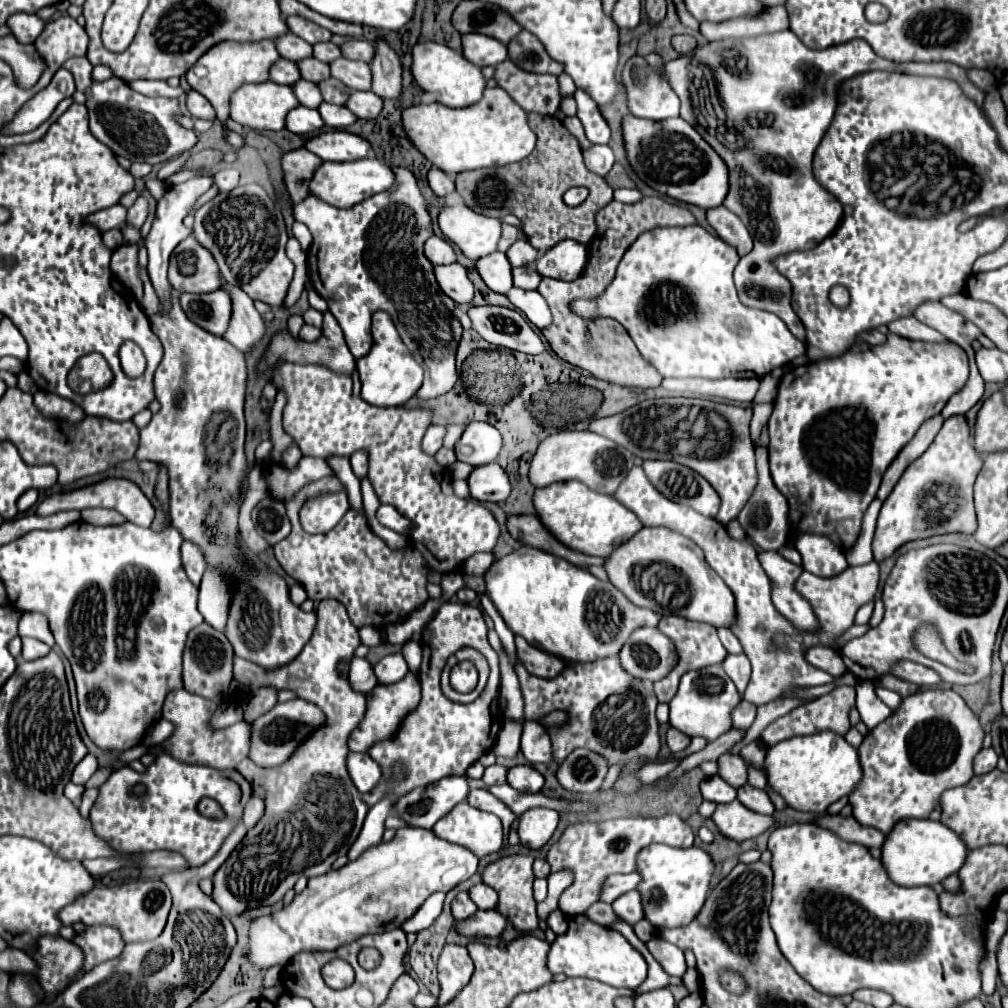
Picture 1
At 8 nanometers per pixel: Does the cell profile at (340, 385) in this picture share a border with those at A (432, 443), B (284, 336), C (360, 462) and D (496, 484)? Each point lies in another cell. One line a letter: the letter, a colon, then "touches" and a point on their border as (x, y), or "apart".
A: touches (421, 441)
B: touches (319, 365)
C: touches (366, 456)
D: touches (475, 500)

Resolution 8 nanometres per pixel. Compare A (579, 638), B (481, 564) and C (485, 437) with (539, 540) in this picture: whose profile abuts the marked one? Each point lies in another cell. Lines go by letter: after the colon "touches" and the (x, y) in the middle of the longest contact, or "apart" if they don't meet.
A: touches (555, 555)
B: apart
C: apart

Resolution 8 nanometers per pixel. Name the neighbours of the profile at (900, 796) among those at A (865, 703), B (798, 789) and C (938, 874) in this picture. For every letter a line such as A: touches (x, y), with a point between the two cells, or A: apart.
A: touches (881, 721)
B: touches (861, 773)
C: touches (906, 819)

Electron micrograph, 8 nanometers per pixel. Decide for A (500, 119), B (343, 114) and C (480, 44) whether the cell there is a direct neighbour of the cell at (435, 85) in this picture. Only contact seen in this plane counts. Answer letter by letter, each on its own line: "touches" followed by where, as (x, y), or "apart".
A: touches (460, 107)
B: apart
C: touches (470, 61)

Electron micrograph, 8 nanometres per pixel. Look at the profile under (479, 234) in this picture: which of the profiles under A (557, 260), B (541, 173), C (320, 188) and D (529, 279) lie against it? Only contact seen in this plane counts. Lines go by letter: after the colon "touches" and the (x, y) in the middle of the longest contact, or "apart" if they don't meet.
A: apart
B: touches (479, 213)
C: apart
D: apart

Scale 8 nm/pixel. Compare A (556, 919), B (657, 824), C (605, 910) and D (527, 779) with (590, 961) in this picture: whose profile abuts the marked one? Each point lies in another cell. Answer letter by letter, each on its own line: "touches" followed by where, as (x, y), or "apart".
A: touches (567, 928)
B: touches (576, 915)
C: touches (595, 921)
D: apart

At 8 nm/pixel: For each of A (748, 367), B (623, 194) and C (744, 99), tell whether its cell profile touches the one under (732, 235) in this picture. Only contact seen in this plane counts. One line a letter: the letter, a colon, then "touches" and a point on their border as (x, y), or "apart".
A: touches (729, 244)
B: apart
C: touches (744, 225)

